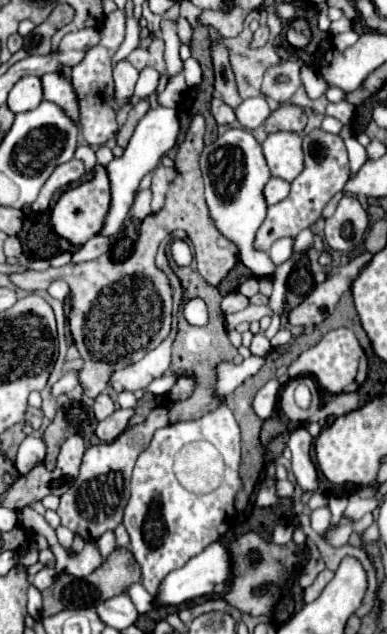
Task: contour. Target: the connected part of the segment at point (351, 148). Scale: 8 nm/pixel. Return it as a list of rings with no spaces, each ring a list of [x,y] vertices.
[[[354,138],[346,140],[346,148],[348,148],[348,156],[350,156],[350,170],[352,170],[352,174],[356,174],[360,170],[360,166],[368,160],[366,148],[362,144],[358,144]]]

